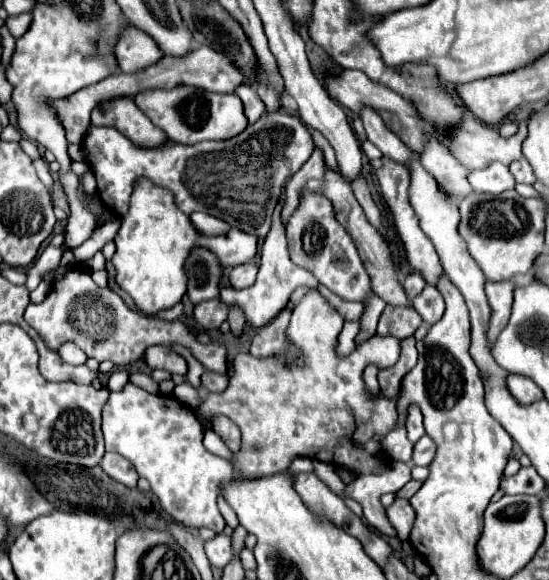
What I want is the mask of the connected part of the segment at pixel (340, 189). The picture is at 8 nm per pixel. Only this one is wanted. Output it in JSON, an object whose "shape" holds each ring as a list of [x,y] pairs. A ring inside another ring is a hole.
{"shape":[[[331,169],[325,171],[325,181],[323,181],[325,189],[323,193],[333,201],[333,207],[335,207],[335,215],[337,215],[337,221],[351,233],[353,237],[353,243],[359,251],[359,257],[371,277],[371,289],[373,293],[377,293],[387,305],[399,305],[399,307],[411,307],[411,301],[407,299],[407,295],[403,293],[403,285],[399,283],[399,277],[397,277],[397,269],[395,269],[395,259],[393,259],[393,253],[389,249],[389,245],[385,243],[385,239],[381,237],[381,233],[365,219],[365,213],[361,209],[361,205],[357,203],[353,191],[351,191],[351,185],[339,177],[337,173],[333,173]]]}

